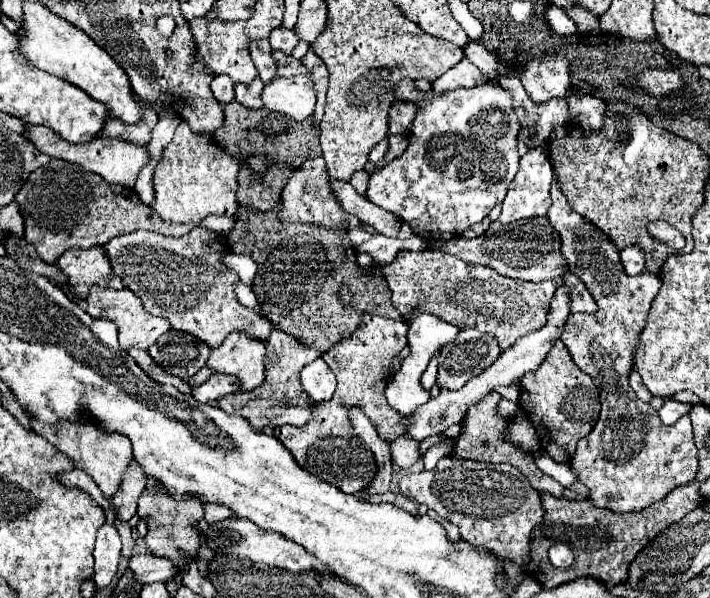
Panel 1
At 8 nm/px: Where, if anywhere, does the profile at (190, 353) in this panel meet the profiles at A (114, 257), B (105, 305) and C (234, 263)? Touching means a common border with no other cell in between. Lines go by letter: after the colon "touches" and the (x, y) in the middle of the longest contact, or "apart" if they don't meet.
A: touches (192, 335)
B: touches (156, 339)
C: apart

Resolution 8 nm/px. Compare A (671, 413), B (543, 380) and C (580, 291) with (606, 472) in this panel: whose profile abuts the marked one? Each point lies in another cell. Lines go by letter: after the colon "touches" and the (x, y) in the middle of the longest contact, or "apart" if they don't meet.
A: touches (671, 423)
B: touches (596, 387)
C: touches (589, 294)

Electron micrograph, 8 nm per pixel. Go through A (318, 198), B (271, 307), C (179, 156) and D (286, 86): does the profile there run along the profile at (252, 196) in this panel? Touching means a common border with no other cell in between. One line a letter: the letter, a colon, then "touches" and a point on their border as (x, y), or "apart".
A: touches (293, 171)
B: touches (256, 210)
C: touches (225, 150)
D: touches (287, 115)

